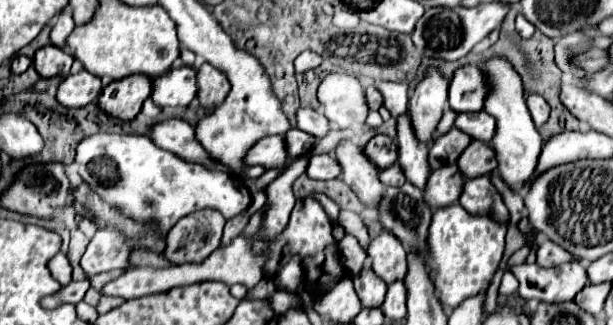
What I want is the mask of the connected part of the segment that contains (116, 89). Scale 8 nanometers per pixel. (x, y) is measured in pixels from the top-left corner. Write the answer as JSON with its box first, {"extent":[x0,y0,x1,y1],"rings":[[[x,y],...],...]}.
{"extent":[99,76,151,120],"rings":[[[127,76],[103,88],[99,96],[99,106],[115,118],[133,120],[149,96],[151,80],[147,80],[147,76]]]}

